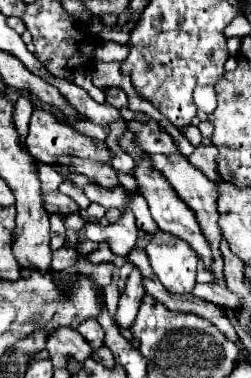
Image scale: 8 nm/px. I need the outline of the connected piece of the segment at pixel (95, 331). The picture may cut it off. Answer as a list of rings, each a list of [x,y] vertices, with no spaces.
[[[91,319],[91,321],[83,321],[83,325],[79,325],[77,331],[87,339],[87,343],[89,343],[93,349],[103,347],[105,333],[103,333],[103,327],[101,327],[95,319]]]

